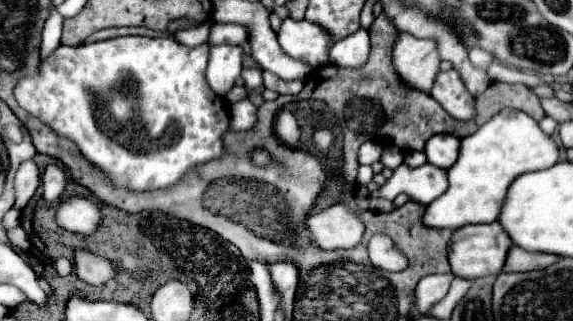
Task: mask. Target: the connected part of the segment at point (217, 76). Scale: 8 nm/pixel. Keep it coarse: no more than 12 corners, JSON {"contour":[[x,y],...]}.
{"contour":[[208,44],[208,84],[226,94],[242,70],[242,46]]}

